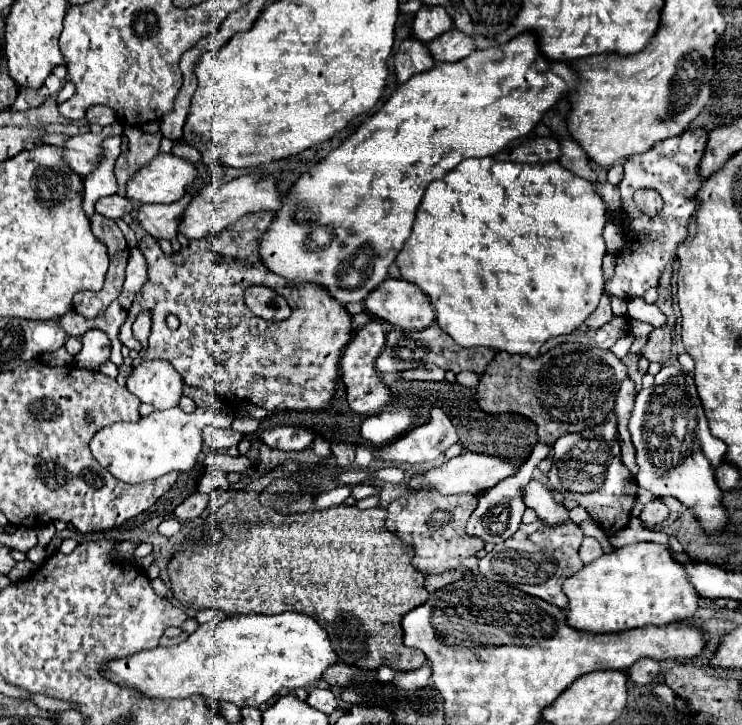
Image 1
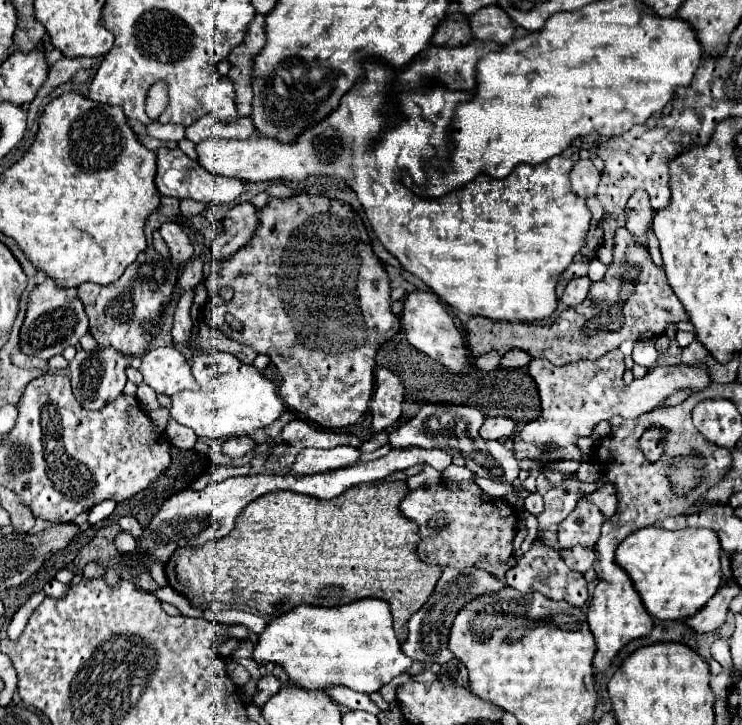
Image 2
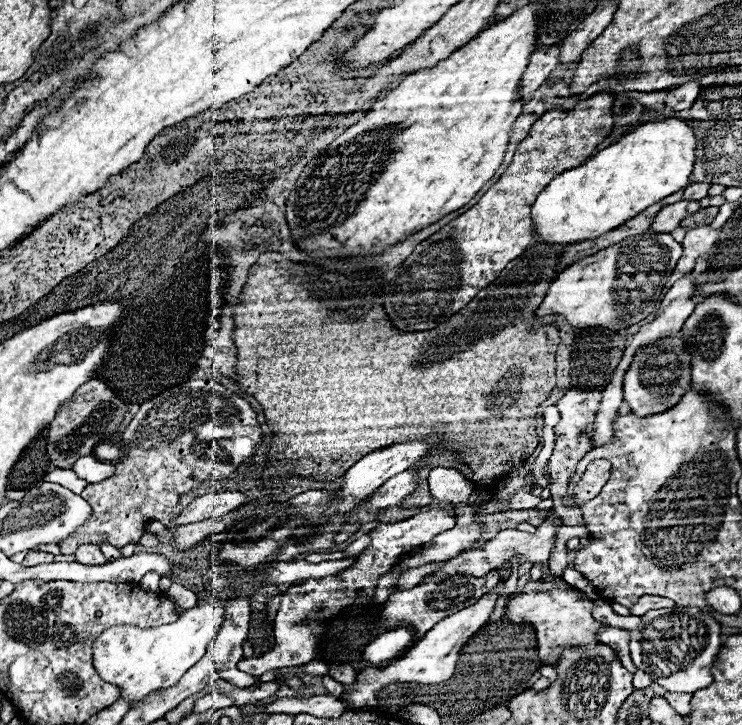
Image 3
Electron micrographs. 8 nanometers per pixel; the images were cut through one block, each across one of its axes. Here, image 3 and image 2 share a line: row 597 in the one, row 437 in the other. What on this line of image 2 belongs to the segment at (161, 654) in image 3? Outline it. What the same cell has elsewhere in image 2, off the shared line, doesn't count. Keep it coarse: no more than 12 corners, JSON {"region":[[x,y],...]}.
{"region":[[182,294],[172,326],[196,388],[170,416],[202,438],[252,434],[286,410],[278,384],[228,352],[190,346]]}

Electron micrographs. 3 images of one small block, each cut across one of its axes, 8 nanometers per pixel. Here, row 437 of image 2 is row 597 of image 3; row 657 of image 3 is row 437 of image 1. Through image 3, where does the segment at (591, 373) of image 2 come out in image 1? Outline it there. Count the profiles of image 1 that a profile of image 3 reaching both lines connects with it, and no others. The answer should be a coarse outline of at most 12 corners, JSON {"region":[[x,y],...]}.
{"region":[[558,344],[498,352],[476,388],[484,412],[518,412],[552,446],[602,424],[628,366]]}

